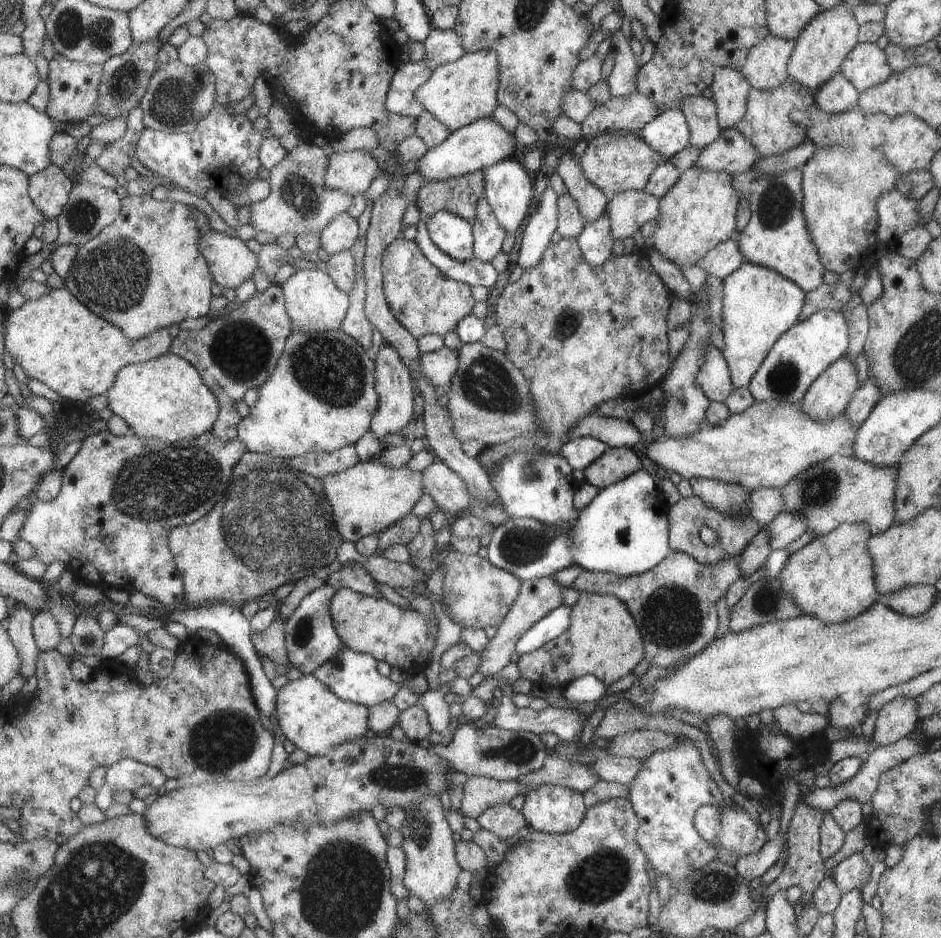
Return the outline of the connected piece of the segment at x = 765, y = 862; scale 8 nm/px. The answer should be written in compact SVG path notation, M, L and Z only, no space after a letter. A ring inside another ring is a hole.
M787 832L784 836L777 835L772 838L758 852L741 856L733 865L737 873L748 882L762 876L771 866L779 860L782 840L787 843Z

